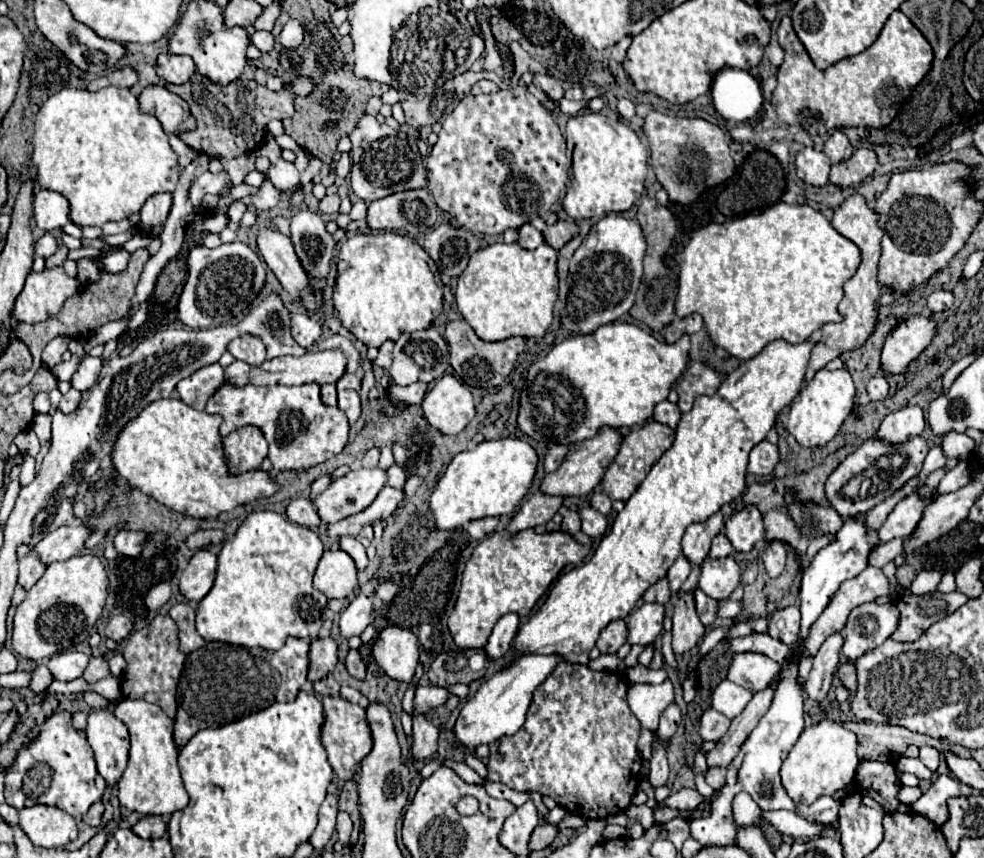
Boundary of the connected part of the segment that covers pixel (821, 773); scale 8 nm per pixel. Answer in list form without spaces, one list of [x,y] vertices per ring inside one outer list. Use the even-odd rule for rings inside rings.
[[[829,717],[807,727],[781,767],[781,779],[787,795],[803,805],[811,805],[821,795],[835,795],[839,789],[843,789],[843,785],[847,785],[847,781],[853,781],[855,777],[859,765],[855,749],[855,735]]]

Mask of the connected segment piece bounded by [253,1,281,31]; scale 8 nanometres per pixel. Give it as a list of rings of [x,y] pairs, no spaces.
[[[273,1],[263,13],[261,13],[261,17],[253,23],[253,27],[255,29],[265,29],[265,31],[271,31],[273,29],[273,23],[275,23],[275,19],[279,17],[279,13],[281,13],[281,5],[277,3],[277,1]]]

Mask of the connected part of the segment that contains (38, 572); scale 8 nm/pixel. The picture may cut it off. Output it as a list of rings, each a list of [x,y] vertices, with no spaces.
[[[31,549],[31,553],[27,557],[19,559],[19,583],[25,589],[31,589],[41,579],[45,569],[47,569],[47,565],[39,557],[39,553],[35,549]]]

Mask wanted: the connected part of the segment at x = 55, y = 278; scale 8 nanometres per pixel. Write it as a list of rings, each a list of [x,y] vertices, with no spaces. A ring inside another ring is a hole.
[[[63,267],[45,269],[41,273],[31,271],[15,301],[13,317],[23,323],[47,321],[71,295],[79,291],[79,287],[81,281],[77,277],[69,277]]]

